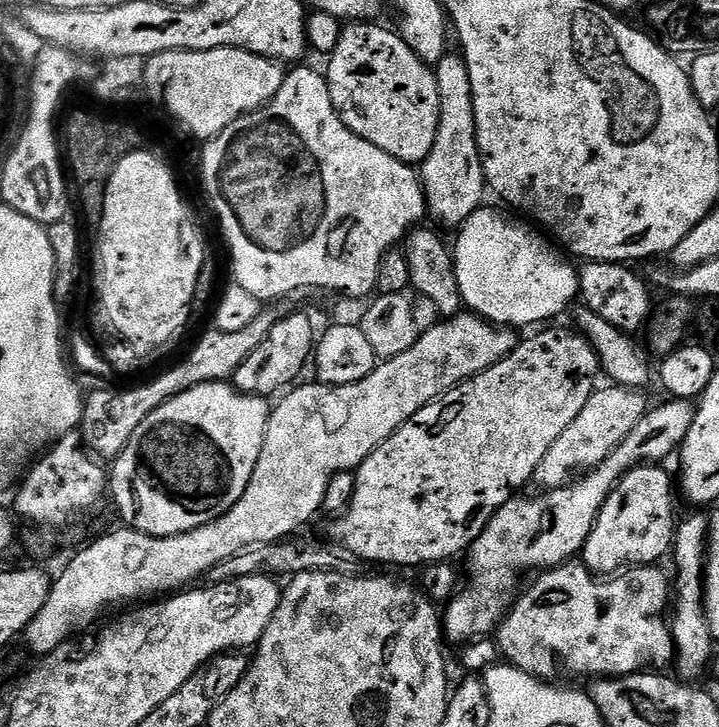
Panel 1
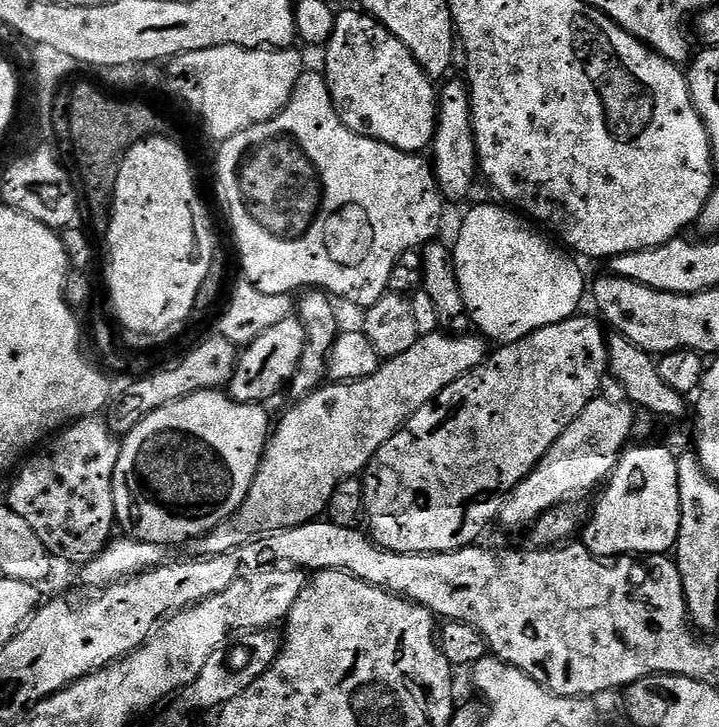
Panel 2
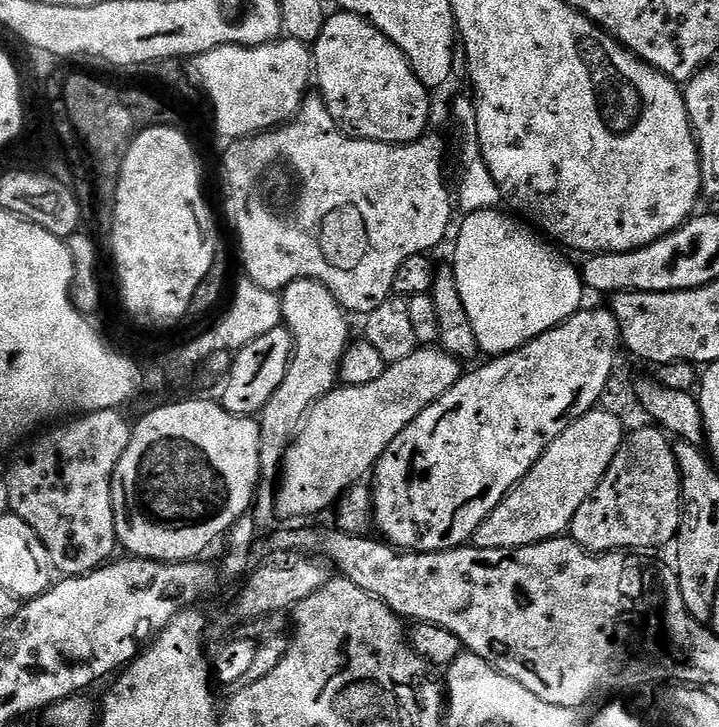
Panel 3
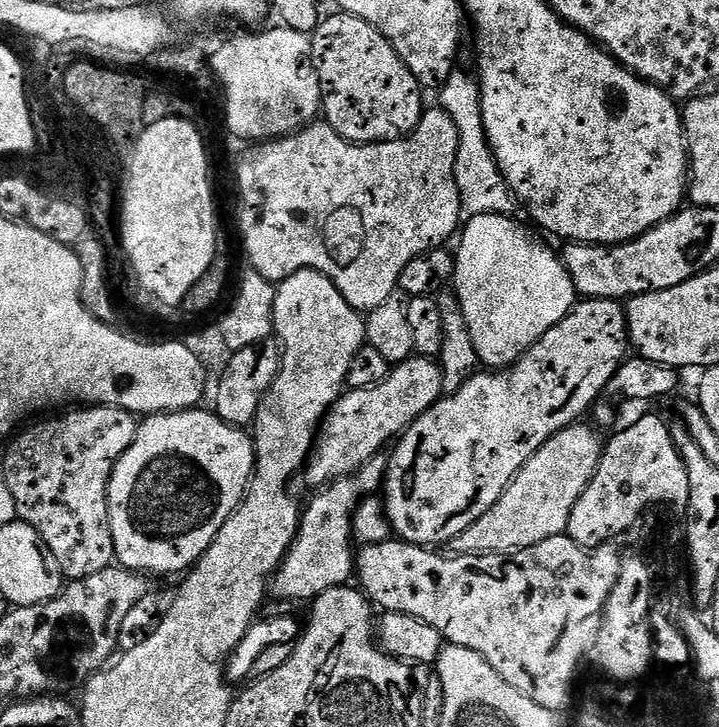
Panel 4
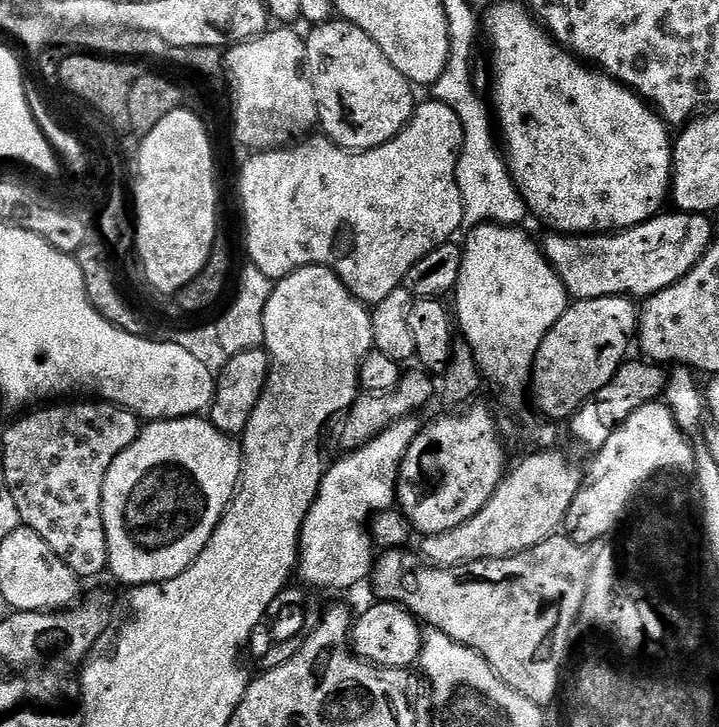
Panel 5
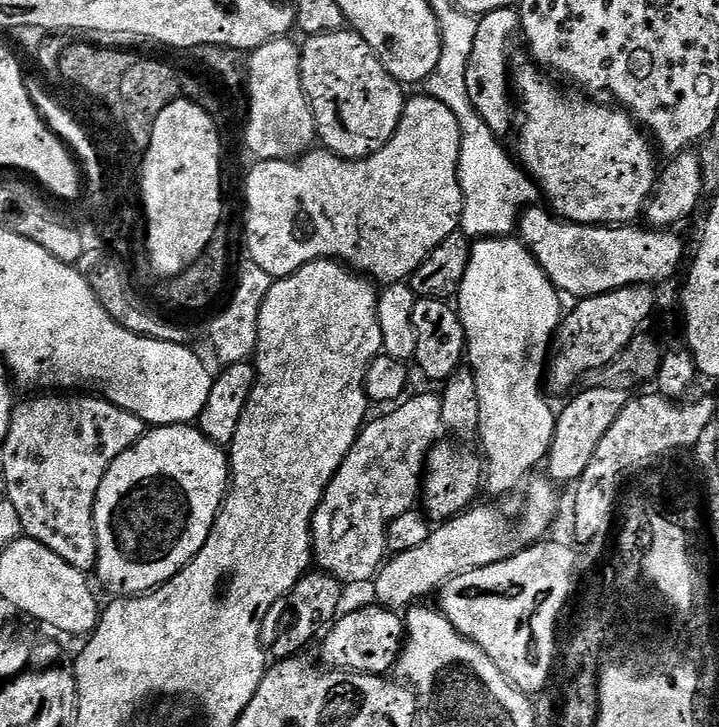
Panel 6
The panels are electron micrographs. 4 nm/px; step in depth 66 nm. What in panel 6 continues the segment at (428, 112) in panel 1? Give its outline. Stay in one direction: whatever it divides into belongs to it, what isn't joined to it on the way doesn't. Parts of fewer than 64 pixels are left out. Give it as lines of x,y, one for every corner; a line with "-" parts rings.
354,31
327,32
309,36
303,42
305,44
300,48
302,86
316,119
319,143
327,151
333,152
335,156
343,156
346,160
364,160
380,152
398,130
398,122
404,113
406,95
401,83
387,72
376,51

